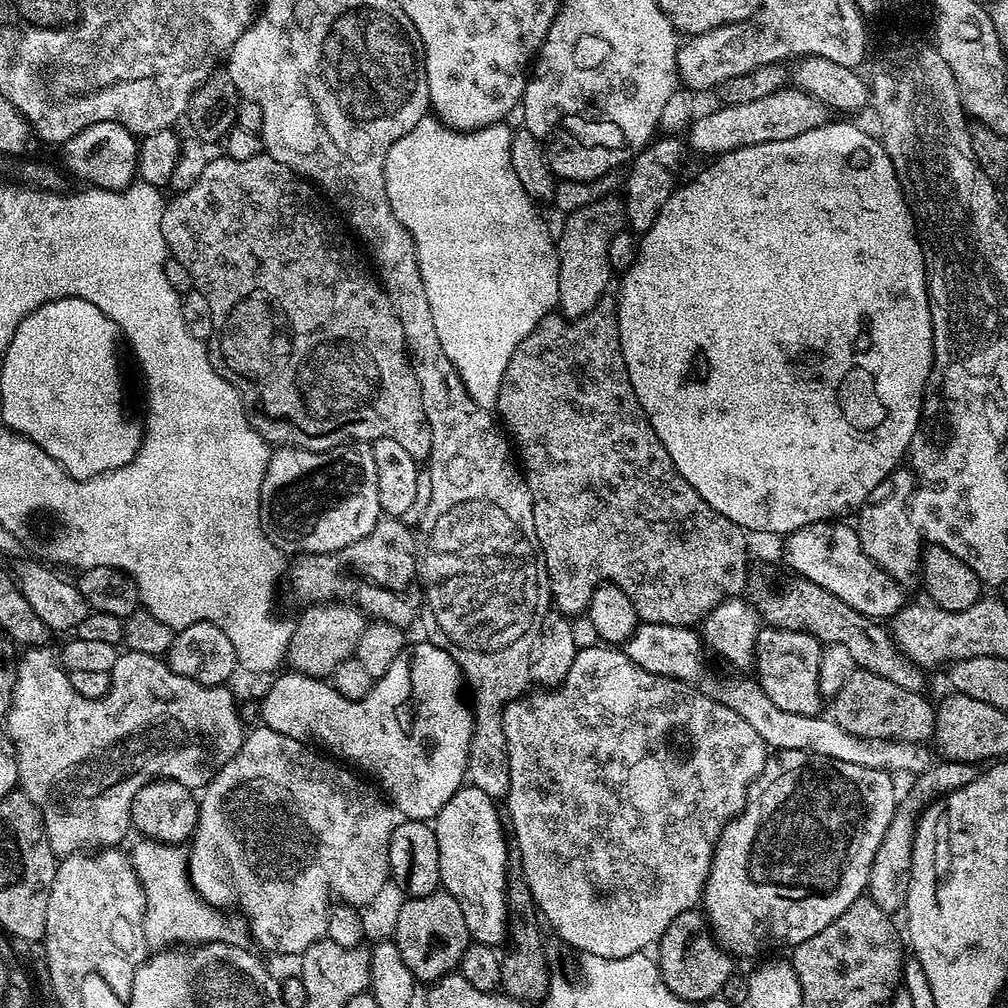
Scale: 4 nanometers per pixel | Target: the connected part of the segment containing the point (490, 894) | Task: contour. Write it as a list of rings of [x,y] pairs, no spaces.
[[[462,786],[454,794],[454,798],[450,798],[450,802],[446,802],[446,806],[442,806],[442,810],[436,816],[434,821],[434,829],[438,846],[438,862],[440,863],[440,884],[443,891],[449,892],[454,898],[454,902],[458,902],[458,907],[462,909],[462,918],[466,918],[466,930],[469,937],[478,944],[490,944],[500,946],[505,943],[508,935],[508,899],[504,891],[506,890],[506,874],[508,873],[508,853],[510,844],[504,841],[504,832],[506,836],[506,828],[500,825],[500,816],[502,820],[502,812],[496,809],[497,801],[493,797],[488,796],[482,790],[471,786]]]

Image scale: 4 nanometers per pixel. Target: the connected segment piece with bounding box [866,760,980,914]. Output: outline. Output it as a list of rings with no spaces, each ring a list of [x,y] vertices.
[[[940,760],[931,768],[919,773],[915,777],[912,792],[904,795],[897,801],[894,816],[890,820],[886,834],[880,843],[878,854],[871,866],[871,874],[868,879],[867,893],[876,905],[884,912],[894,914],[896,910],[903,909],[907,903],[909,878],[912,876],[913,862],[913,838],[916,833],[916,821],[919,814],[932,802],[942,795],[956,792],[964,785],[977,779],[979,767],[975,764],[960,763],[957,760]]]

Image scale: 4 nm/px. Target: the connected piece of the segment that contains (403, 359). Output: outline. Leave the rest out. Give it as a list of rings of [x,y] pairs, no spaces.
[[[223,154],[217,156],[217,160],[216,157],[209,159],[206,170],[198,174],[194,186],[190,186],[185,192],[176,192],[173,200],[169,199],[165,203],[162,238],[166,242],[171,259],[182,262],[182,266],[190,270],[193,285],[199,292],[206,294],[206,302],[210,302],[210,318],[214,318],[214,326],[206,342],[208,357],[218,375],[230,382],[230,386],[234,386],[234,390],[240,395],[256,432],[263,440],[267,440],[269,445],[305,448],[311,452],[325,452],[349,442],[394,438],[394,442],[398,442],[409,452],[410,458],[417,462],[427,461],[432,445],[430,422],[422,406],[422,390],[418,386],[418,378],[404,346],[402,322],[398,322],[398,314],[394,314],[394,306],[390,306],[390,298],[384,292],[384,287],[370,267],[369,261],[362,255],[359,247],[356,249],[352,245],[353,237],[346,231],[337,213],[329,207],[325,197],[289,164],[278,162],[266,154],[246,158],[246,162],[238,162]]]

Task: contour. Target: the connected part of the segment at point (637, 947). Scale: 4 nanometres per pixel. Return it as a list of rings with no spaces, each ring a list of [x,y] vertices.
[[[616,646],[579,649],[574,666],[570,666],[570,672],[561,684],[551,690],[532,691],[504,708],[504,737],[508,747],[510,774],[506,816],[512,819],[510,832],[516,835],[514,848],[522,858],[526,886],[530,886],[530,894],[539,915],[546,924],[548,919],[549,926],[570,947],[577,948],[577,953],[586,956],[626,958],[635,952],[644,952],[648,947],[651,949],[659,941],[666,926],[678,918],[678,914],[691,912],[701,903],[704,884],[712,865],[712,850],[720,838],[720,832],[729,820],[736,819],[744,811],[748,787],[763,772],[770,749],[762,742],[762,738],[758,738],[758,730],[754,730],[754,726],[750,726],[742,714],[734,714],[734,710],[722,706],[699,687],[642,670],[642,666],[630,662],[628,655]]]

